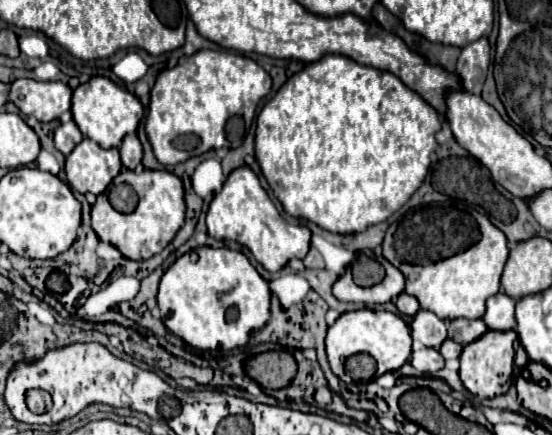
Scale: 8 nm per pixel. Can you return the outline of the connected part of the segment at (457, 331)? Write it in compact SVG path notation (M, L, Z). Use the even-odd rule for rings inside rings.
M454 319L448 327L448 337L460 345L468 345L476 339L480 339L488 327L482 319Z

